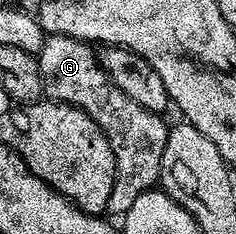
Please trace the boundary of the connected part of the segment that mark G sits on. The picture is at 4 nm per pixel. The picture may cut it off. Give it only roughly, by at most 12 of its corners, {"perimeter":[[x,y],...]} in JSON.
{"perimeter":[[50,34],[44,93],[87,112],[117,161],[107,211],[158,185],[166,119],[128,98],[98,51]]}

